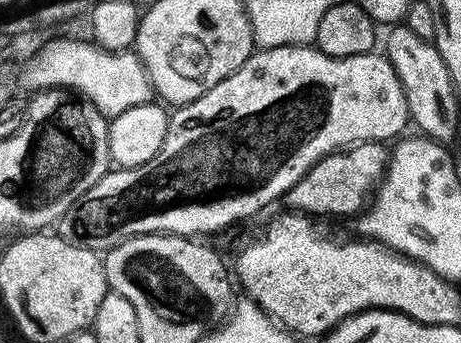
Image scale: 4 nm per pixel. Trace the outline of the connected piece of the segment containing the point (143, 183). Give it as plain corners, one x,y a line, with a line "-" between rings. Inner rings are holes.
286,44
252,52
229,78
217,82
217,86
201,94
201,98
170,113
165,142
161,142
161,150
157,150
148,164
108,170
97,186
63,215
57,225
58,235
100,254
129,238
145,234
207,238
210,232
223,232
257,215
278,196
279,199
286,197
288,190
330,152
362,144
364,140
394,141
400,135
398,132
409,124
405,90
386,55
377,53
372,50
353,54
353,58
333,58
305,44
-
315,108
323,111
323,121
315,120

